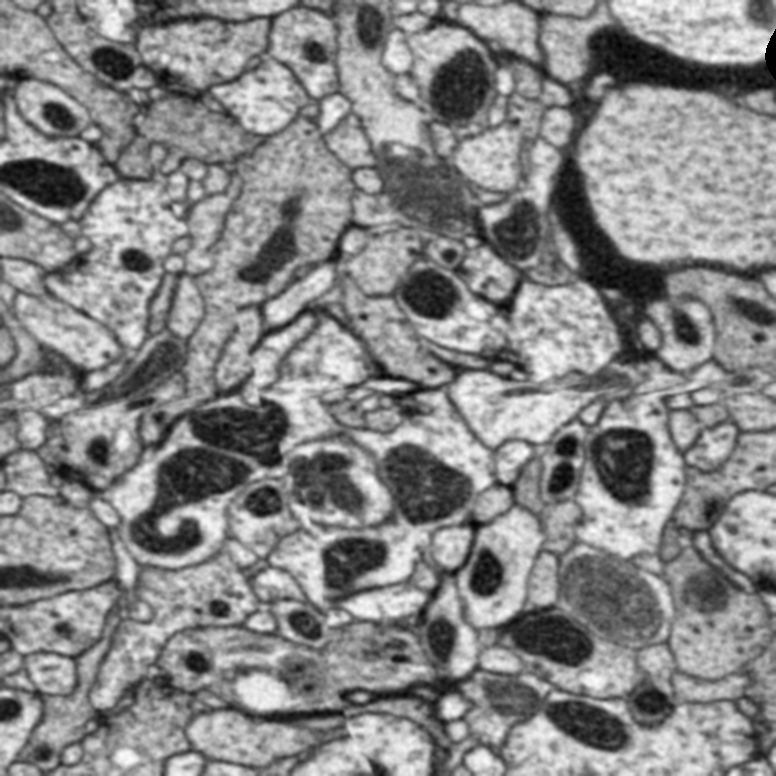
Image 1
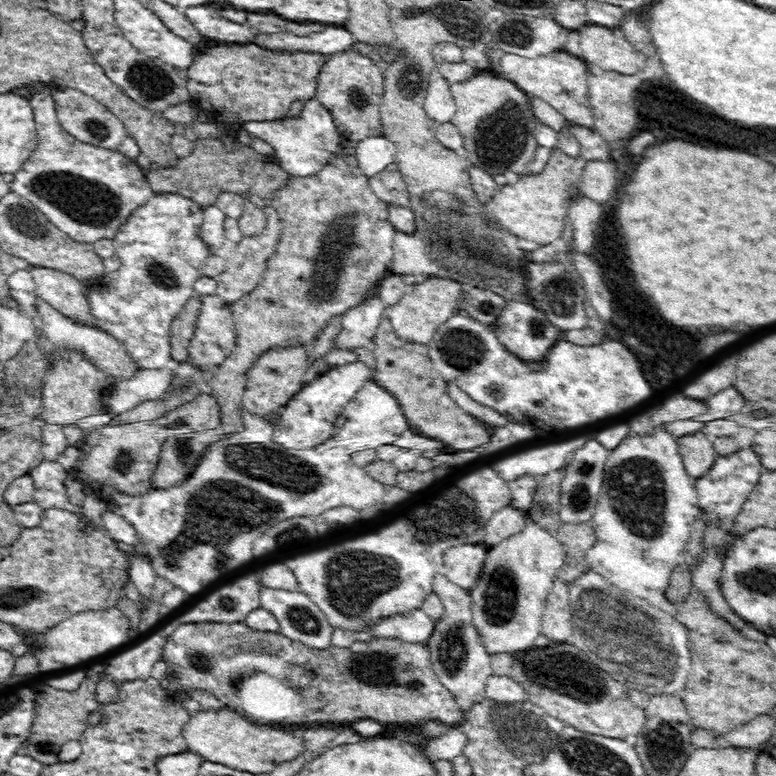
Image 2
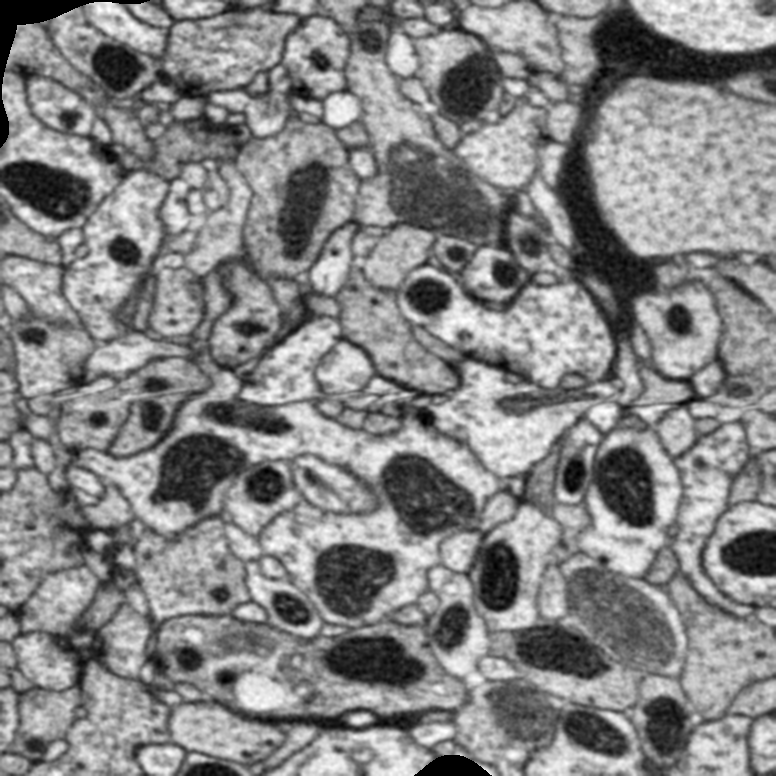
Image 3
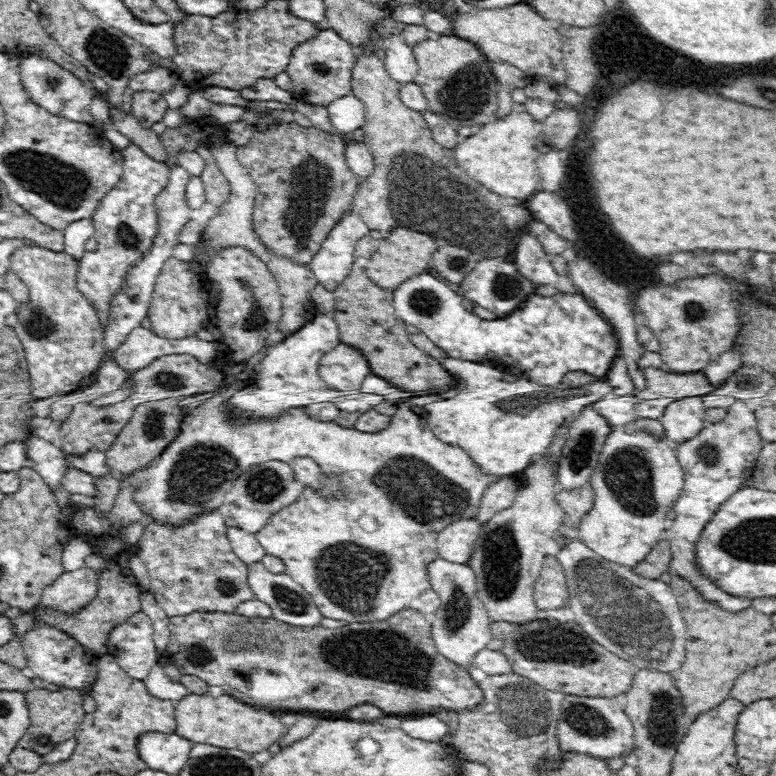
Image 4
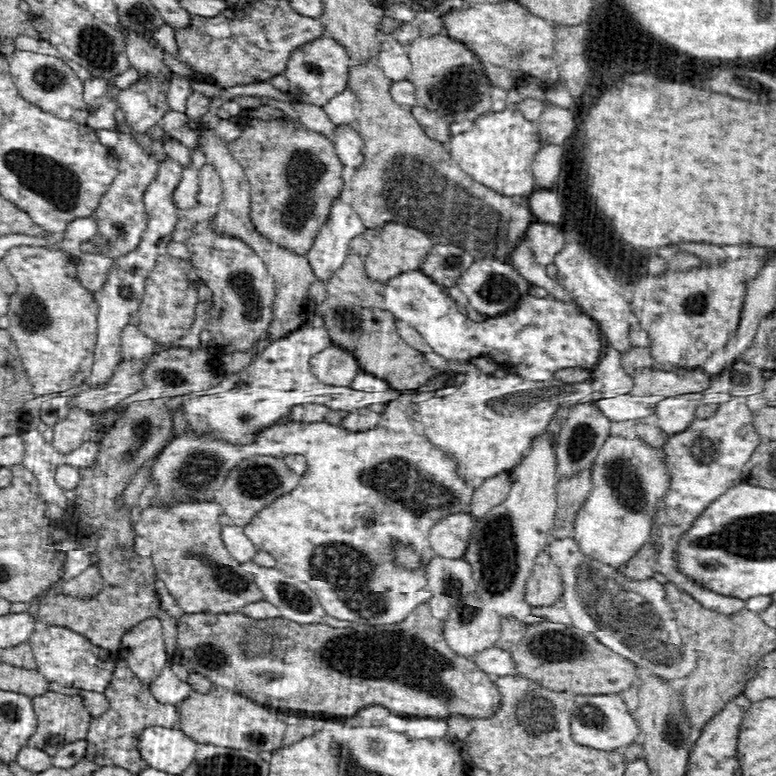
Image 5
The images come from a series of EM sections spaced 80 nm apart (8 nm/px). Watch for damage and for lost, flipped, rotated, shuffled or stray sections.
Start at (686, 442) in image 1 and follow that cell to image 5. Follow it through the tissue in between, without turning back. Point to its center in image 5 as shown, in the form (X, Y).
(674, 414)

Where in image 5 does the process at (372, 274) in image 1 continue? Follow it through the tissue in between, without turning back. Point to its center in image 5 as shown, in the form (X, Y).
(397, 249)

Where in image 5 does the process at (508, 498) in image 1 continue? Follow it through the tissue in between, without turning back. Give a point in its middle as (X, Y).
(492, 492)

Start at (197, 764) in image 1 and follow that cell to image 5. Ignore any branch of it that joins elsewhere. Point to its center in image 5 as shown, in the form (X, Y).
(170, 750)

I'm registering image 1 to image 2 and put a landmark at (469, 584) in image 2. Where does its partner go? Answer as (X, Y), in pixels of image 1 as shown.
(459, 558)

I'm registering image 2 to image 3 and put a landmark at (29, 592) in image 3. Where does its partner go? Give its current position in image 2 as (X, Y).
(57, 626)

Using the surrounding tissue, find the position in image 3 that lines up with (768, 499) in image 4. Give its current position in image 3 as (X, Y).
(764, 509)

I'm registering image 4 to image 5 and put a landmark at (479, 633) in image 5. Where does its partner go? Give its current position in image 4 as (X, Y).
(471, 632)

